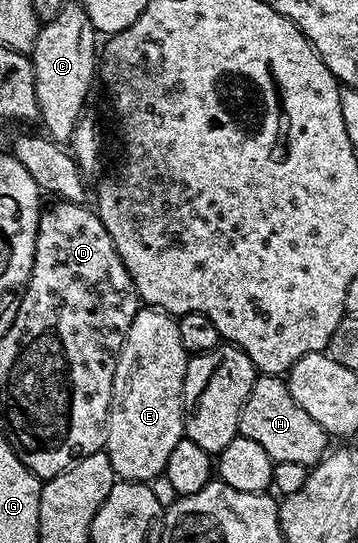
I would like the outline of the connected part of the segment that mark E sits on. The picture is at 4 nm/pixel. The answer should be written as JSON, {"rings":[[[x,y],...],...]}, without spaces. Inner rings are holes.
{"rings":[[[141,307],[126,331],[124,342],[116,354],[116,370],[112,384],[112,402],[108,408],[108,426],[104,436],[104,449],[121,481],[150,483],[161,476],[170,459],[170,451],[178,447],[184,435],[184,376],[190,354],[178,339],[177,318],[163,309]]]}

